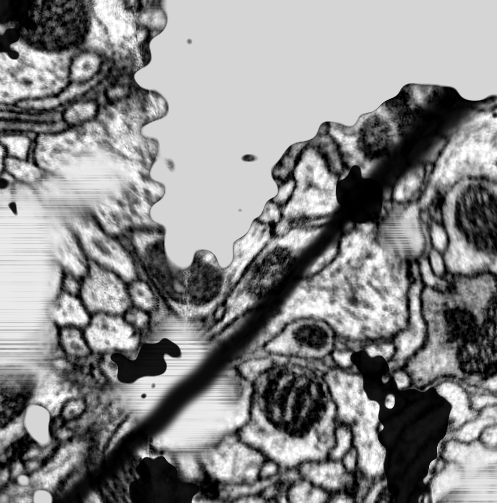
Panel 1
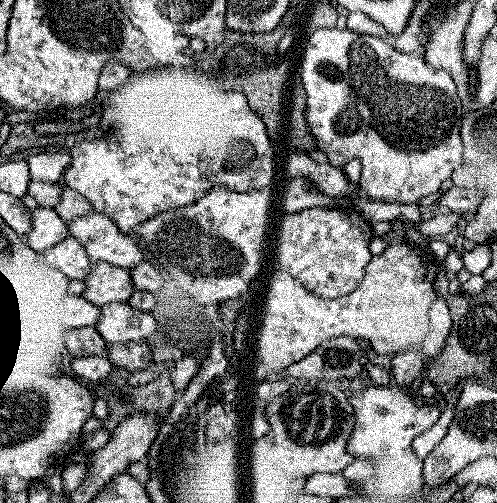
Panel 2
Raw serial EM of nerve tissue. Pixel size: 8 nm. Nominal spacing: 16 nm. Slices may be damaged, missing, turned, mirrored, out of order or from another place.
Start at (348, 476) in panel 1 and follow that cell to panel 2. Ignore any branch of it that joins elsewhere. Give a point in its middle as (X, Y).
(322, 485)

